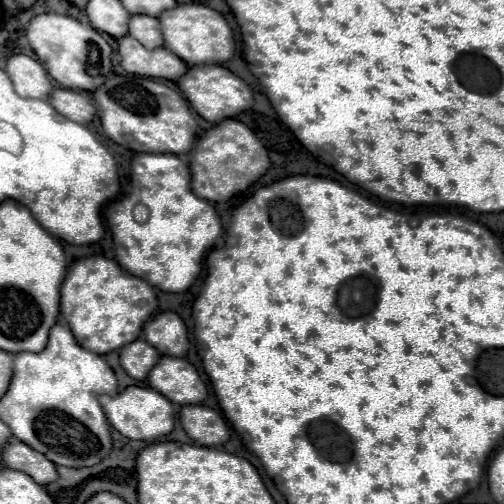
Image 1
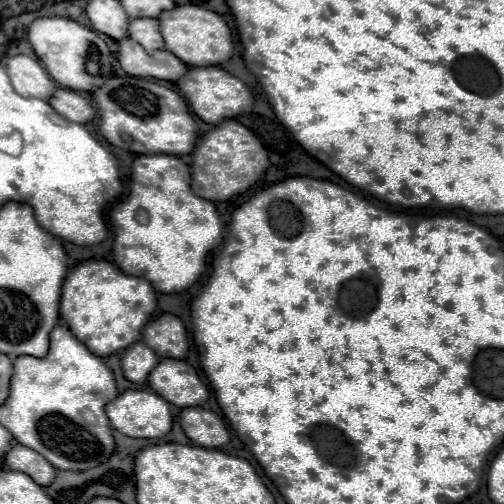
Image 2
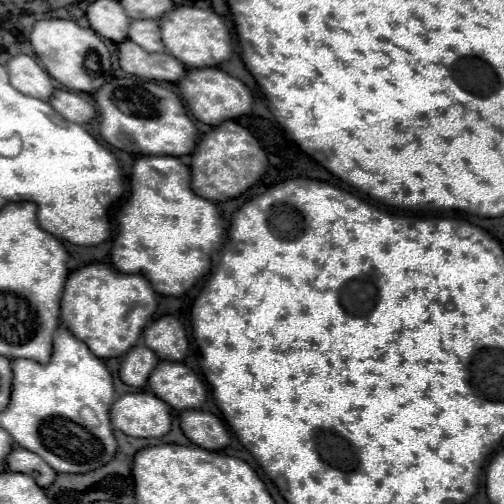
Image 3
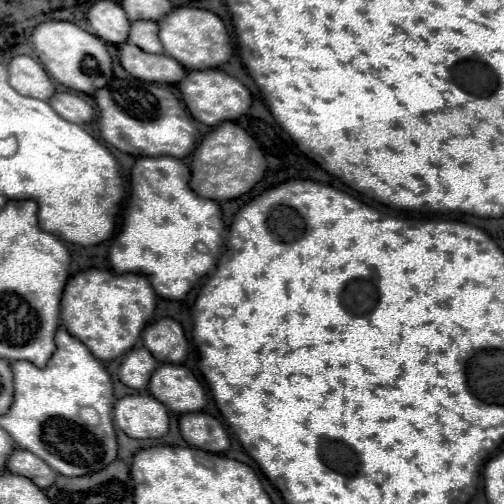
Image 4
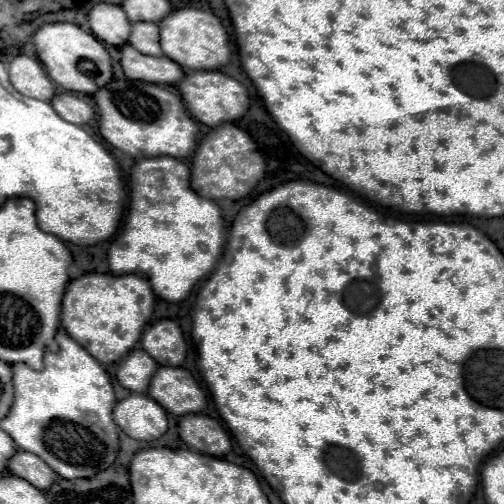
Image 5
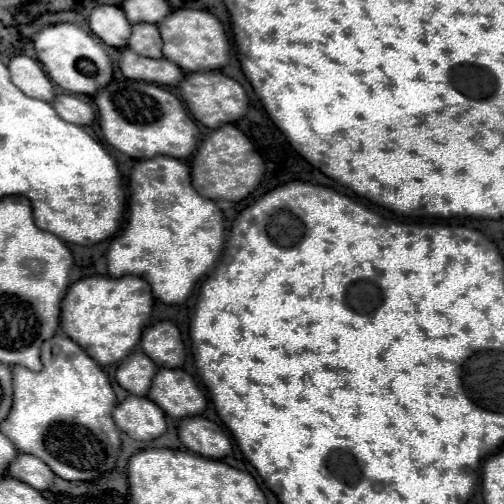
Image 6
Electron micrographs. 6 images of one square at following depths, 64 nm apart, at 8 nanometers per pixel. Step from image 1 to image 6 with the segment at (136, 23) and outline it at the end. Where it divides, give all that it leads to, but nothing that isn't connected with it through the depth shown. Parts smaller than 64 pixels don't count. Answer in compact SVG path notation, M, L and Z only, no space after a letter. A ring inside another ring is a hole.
M134 24L128 48L140 56L160 58L162 56L162 40L158 26L154 24Z

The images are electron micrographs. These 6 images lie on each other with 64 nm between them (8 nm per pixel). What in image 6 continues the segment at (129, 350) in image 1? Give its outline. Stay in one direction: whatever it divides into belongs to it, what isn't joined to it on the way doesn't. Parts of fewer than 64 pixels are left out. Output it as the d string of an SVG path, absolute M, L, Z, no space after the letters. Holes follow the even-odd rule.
M134 350L116 370L116 382L134 396L146 396L152 376L156 374L156 364L144 356L144 352Z

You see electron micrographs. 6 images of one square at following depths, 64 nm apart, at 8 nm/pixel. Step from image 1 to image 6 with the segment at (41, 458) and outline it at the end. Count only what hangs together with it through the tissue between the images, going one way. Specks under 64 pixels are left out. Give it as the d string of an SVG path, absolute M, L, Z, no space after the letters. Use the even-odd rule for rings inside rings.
M28 454L16 456L10 468L10 476L14 476L16 480L22 480L24 484L40 492L48 490L54 480L54 472L38 456L28 456Z

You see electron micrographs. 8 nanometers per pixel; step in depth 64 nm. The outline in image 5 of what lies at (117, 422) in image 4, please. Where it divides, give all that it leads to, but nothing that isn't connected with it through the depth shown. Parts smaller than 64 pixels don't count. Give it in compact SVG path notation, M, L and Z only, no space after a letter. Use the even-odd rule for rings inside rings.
M130 394L114 408L114 422L134 440L156 440L168 430L164 408L146 394Z

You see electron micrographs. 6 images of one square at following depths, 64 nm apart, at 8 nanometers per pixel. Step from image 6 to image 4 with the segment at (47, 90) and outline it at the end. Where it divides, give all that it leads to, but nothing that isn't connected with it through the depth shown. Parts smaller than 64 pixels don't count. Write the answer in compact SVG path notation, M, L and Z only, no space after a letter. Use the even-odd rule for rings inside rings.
M14 56L8 64L10 86L24 96L32 96L50 104L54 96L54 84L44 72L44 68L30 56Z

